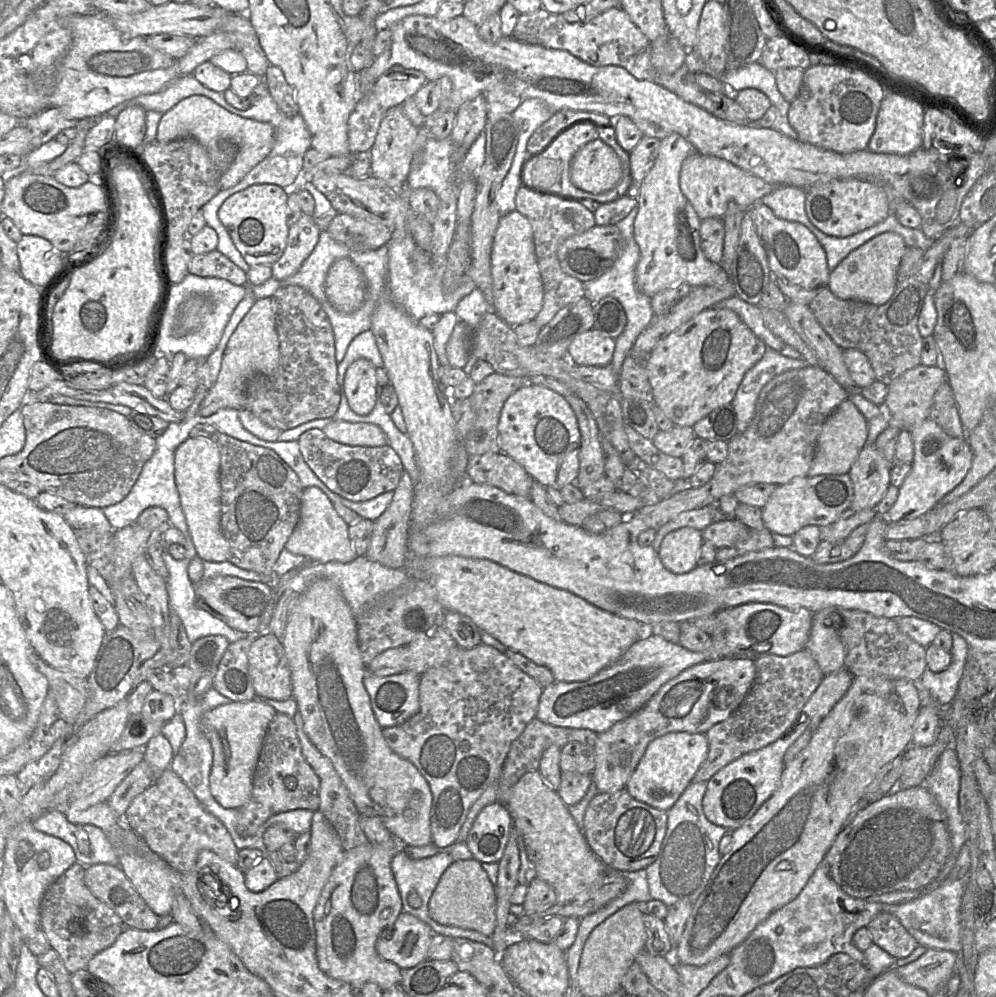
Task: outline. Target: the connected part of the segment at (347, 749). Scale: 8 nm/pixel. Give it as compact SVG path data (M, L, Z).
M322 578L313 581L298 598L281 640L291 671L292 698L302 716L303 730L316 748L332 762L360 816L379 818L404 847L431 844L433 797L429 784L411 762L394 753L384 740L363 683L367 669L358 648L357 619L331 580Z

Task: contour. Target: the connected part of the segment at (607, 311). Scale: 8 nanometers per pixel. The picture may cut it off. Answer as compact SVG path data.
M607 296L593 305L594 327L613 339L616 339L626 326L626 313L621 303Z

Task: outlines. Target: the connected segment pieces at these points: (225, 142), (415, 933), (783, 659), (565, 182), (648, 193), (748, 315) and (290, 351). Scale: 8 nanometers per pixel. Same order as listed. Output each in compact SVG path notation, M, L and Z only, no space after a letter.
M193 95L181 100L164 113L157 127L156 141L159 143L185 138L196 140L206 150L209 146L218 146L221 150L226 150L229 146L237 148L234 161L220 178L220 190L226 190L236 185L269 155L275 144L276 133L269 123L242 118L228 112L205 96Z
M401 912L392 926L390 940L380 935L376 942L378 955L396 964L400 969L410 969L427 960L427 951L434 933L431 927L417 917Z
M803 649L789 656L774 654L755 658L754 682L741 704L707 732L708 754L692 782L708 781L716 772L744 754L761 749L782 737L817 689L824 675L811 653Z
M576 124L563 132L550 147L534 157L526 164L525 183L536 189L552 191L572 196L577 199L591 199L589 192L573 185L569 177L571 161L576 152L585 144L598 138L597 128L589 124Z
M679 134L663 138L653 166L634 190L638 211L633 234L640 250L635 285L650 298L681 283L698 287L721 286L729 281L722 265L711 262L702 251L701 220L680 189L682 163L695 152L694 146Z
M734 295L729 299L718 302L712 307L733 310L741 321L764 342L766 347L776 350L783 356L800 359L800 354L794 348L786 345L783 341L774 336L764 325L760 308L757 305L746 303L737 295Z
M300 286L282 287L273 295L273 298L276 302L276 330L279 337L279 364L275 374L255 375L247 380L246 409L249 409L256 417L258 417L266 425L272 428L279 429L280 431L285 431L312 420L330 418L336 413L340 403L340 391L337 382L338 363L336 362L335 357L335 342L333 329L326 313L322 309L318 300Z

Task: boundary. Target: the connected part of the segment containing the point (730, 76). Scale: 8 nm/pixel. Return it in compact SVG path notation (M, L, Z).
M760 61L736 70L727 70L718 78L734 94L747 88L754 88L763 92L778 110L773 128L792 139L798 139L796 131L788 122L790 103L779 92L774 72L767 69Z

